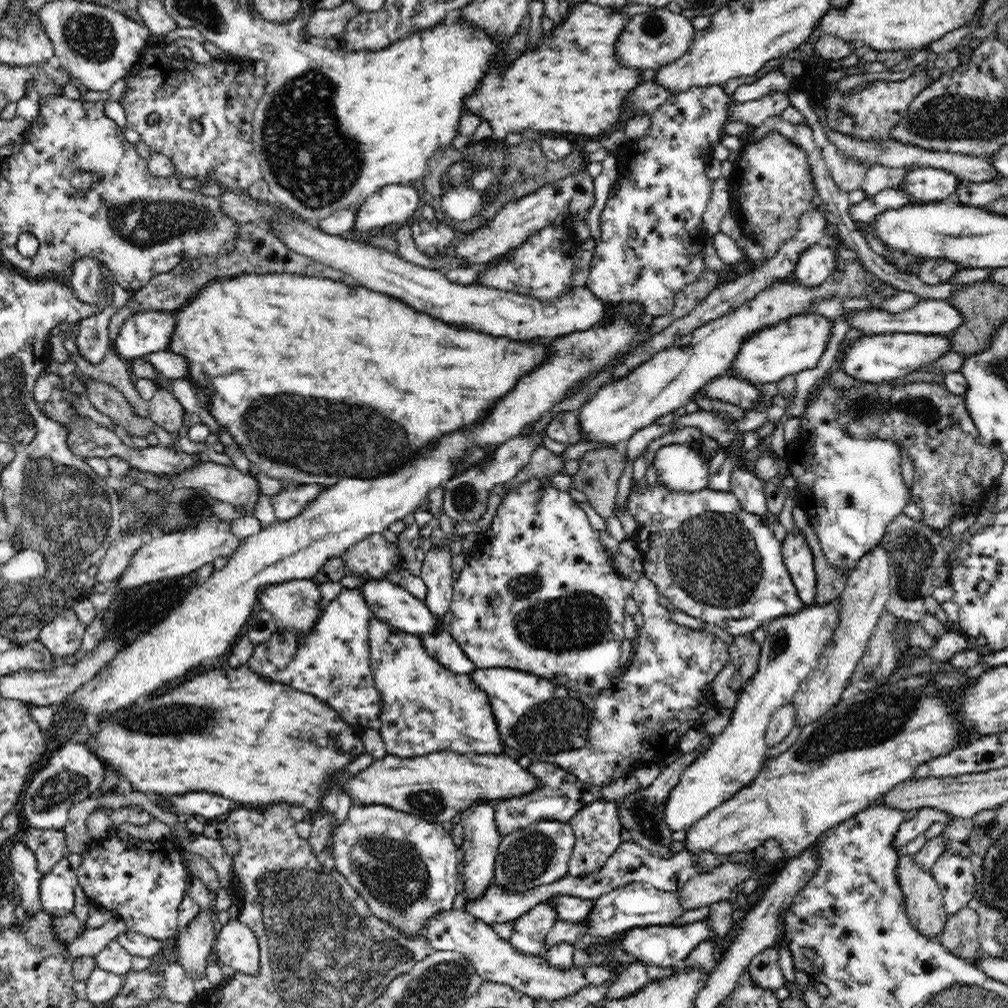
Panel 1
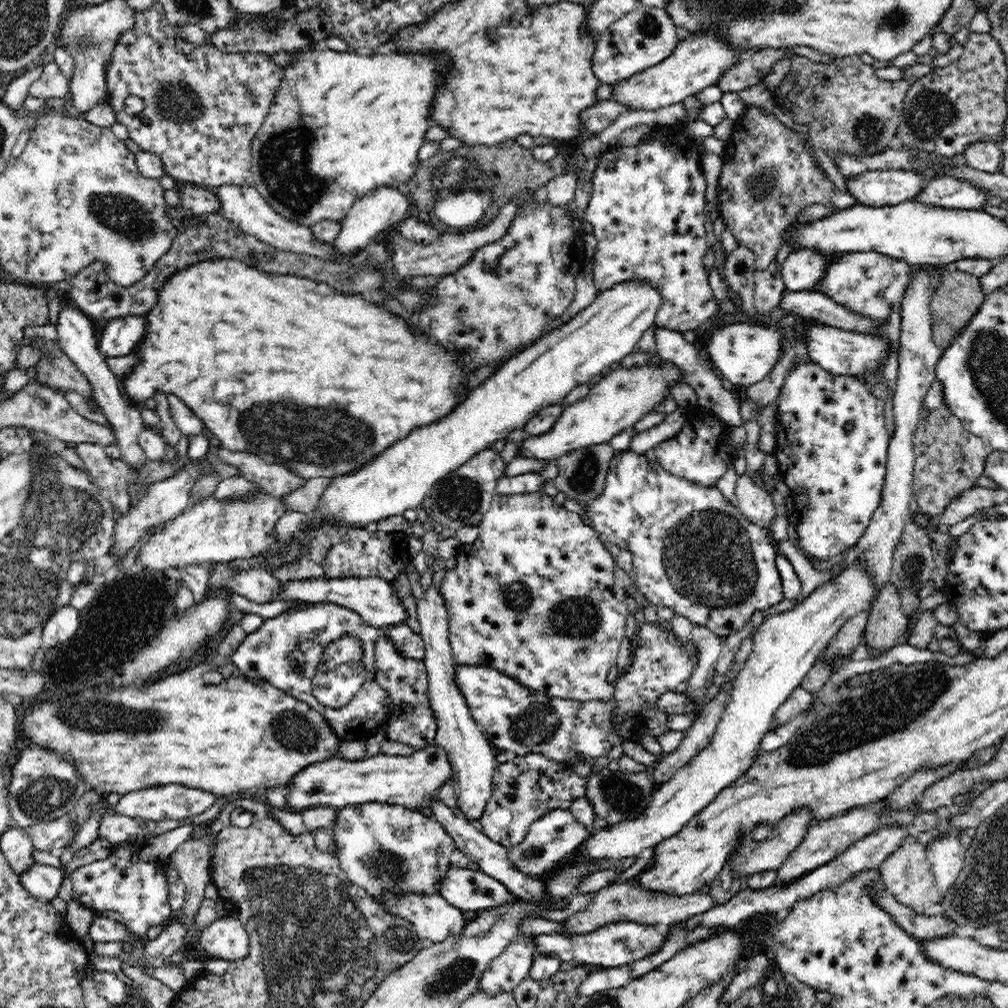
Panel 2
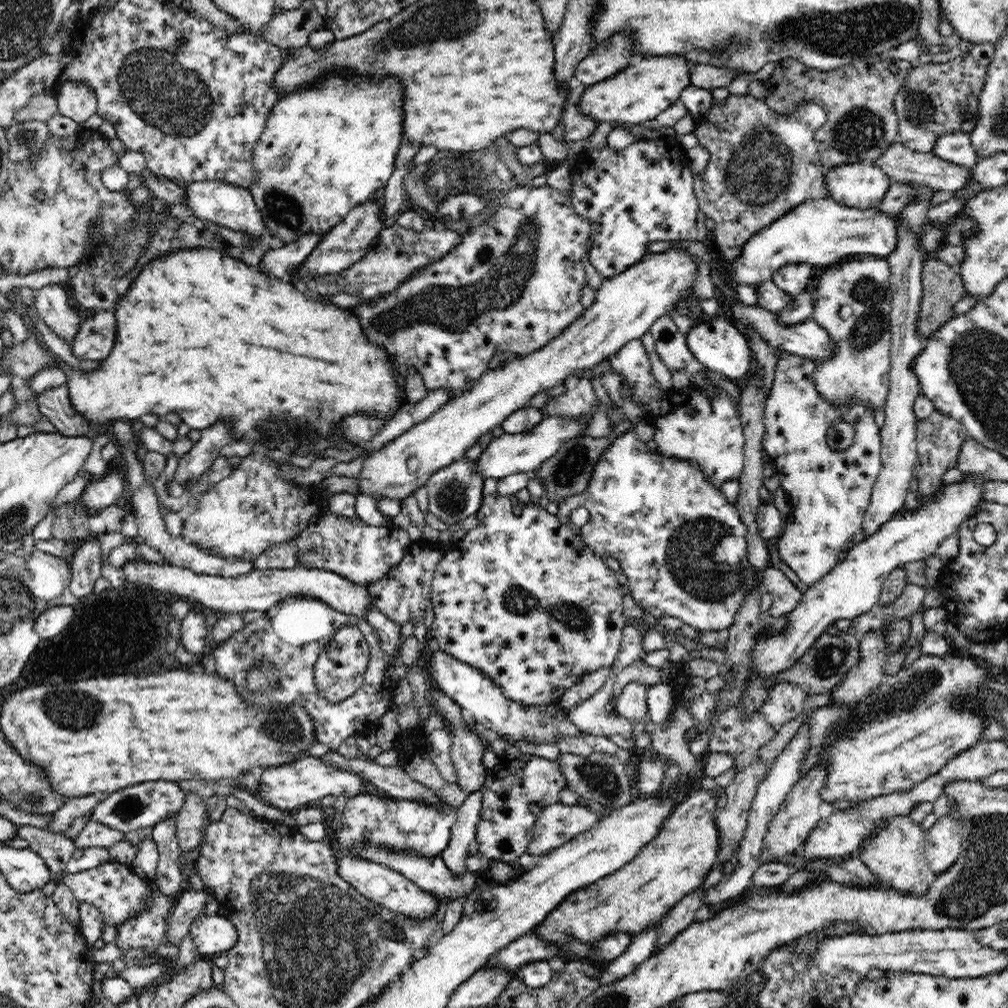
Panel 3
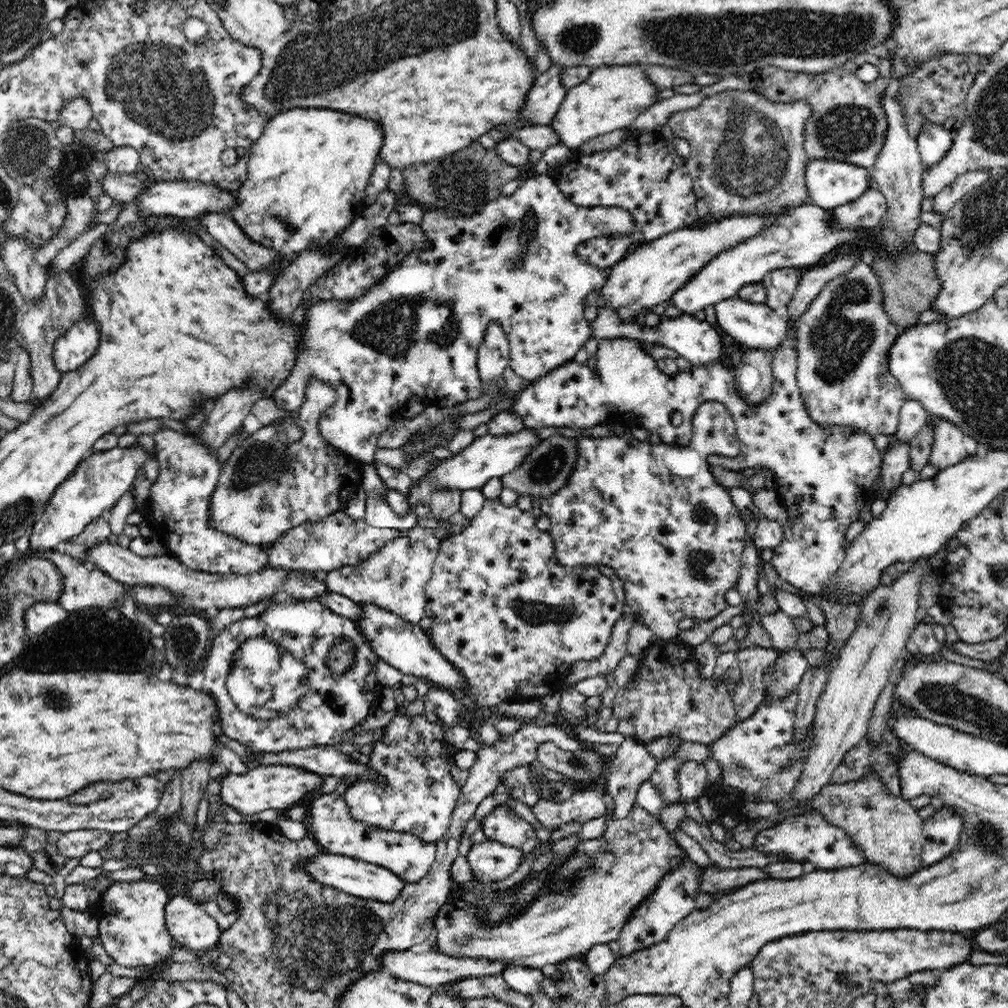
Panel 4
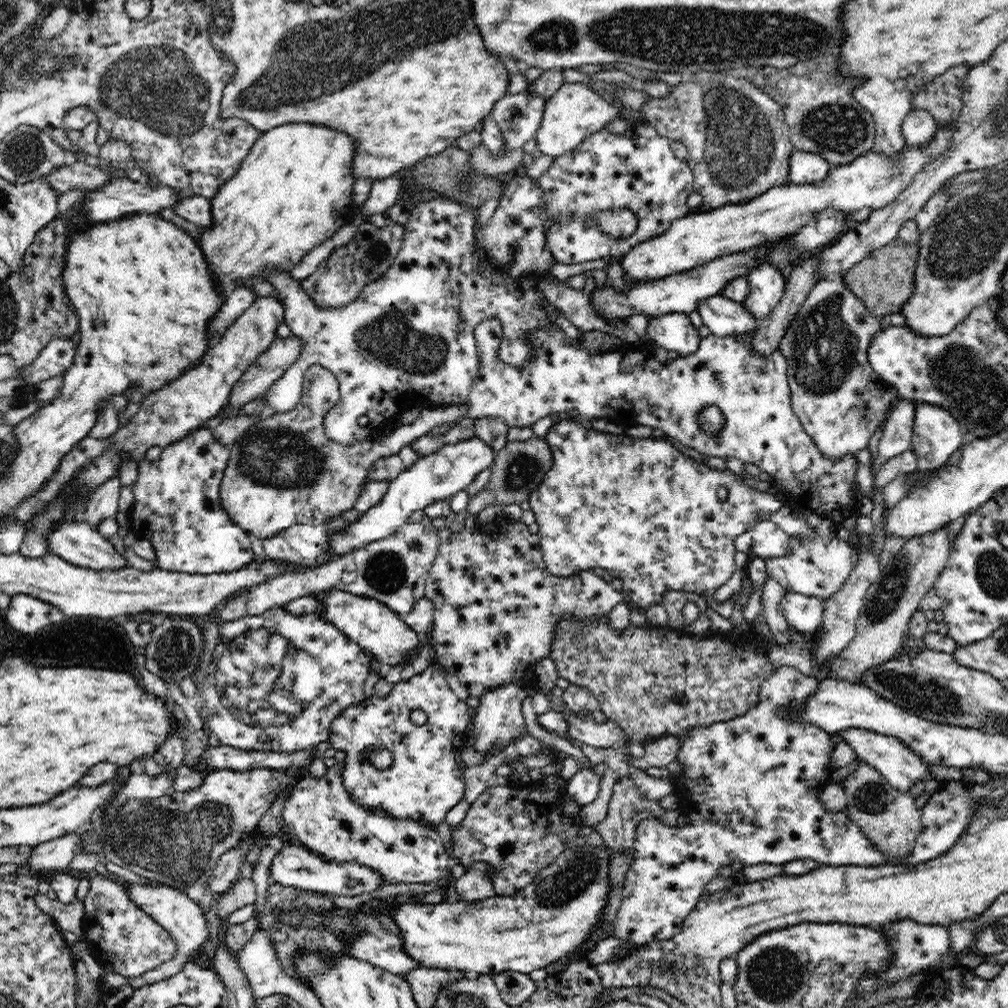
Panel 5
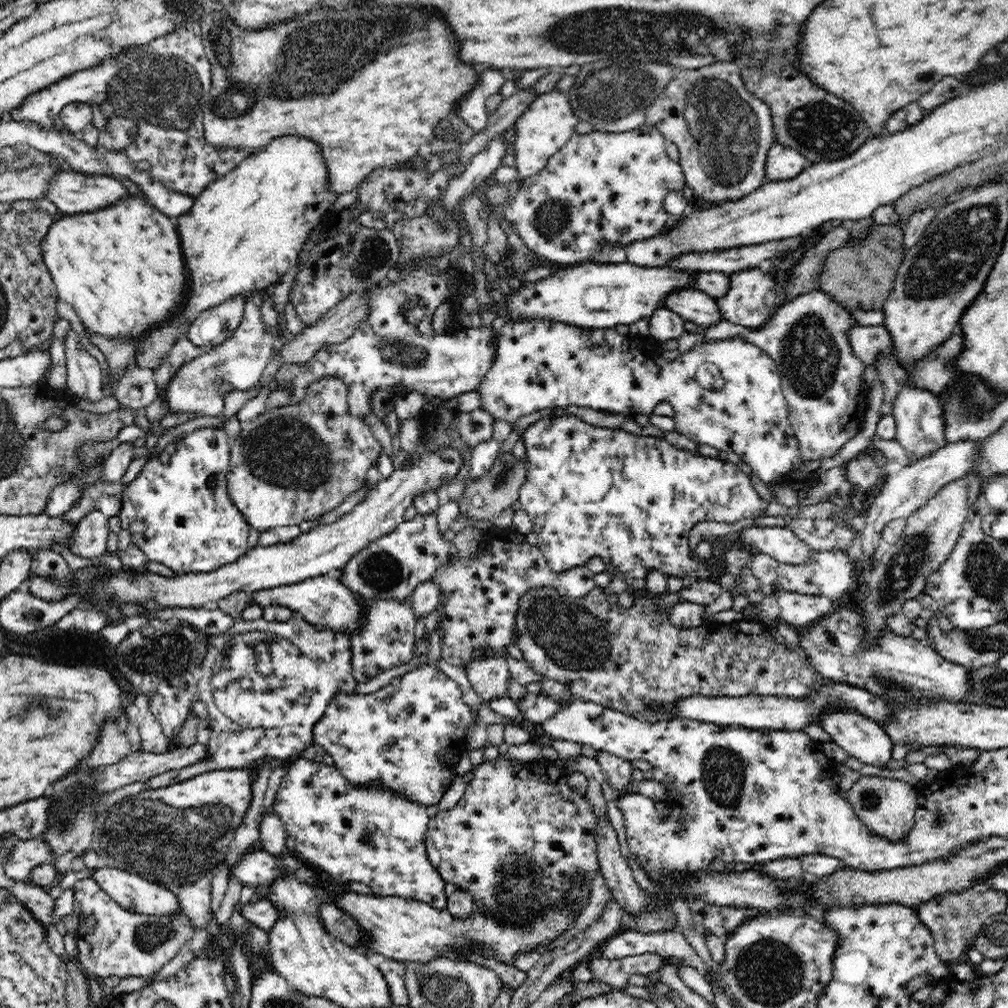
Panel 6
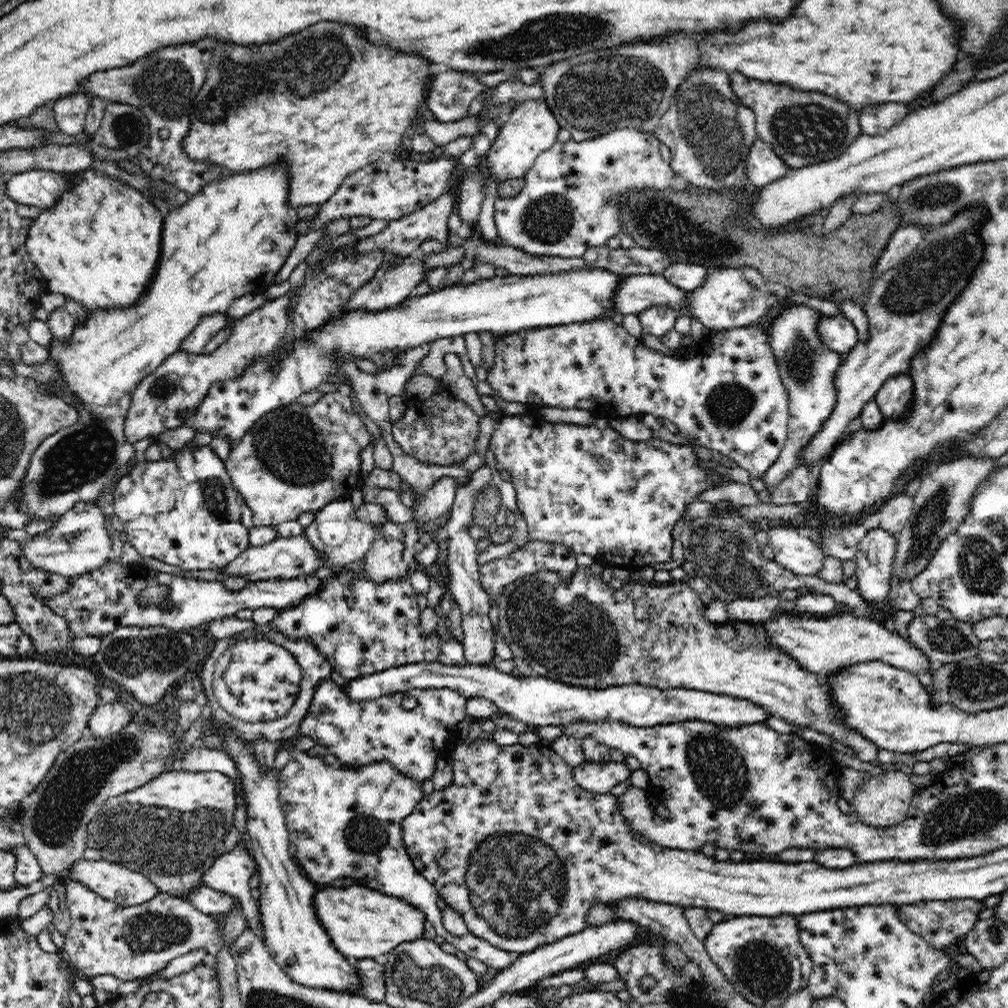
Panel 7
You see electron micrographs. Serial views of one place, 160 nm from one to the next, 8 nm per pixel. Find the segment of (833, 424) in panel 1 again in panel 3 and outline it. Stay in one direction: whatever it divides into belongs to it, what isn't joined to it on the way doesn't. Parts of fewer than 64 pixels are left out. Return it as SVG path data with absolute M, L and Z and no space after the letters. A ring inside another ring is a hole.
M784 351L776 361L774 383L765 401L765 433L763 449L776 465L775 476L780 479L788 504L792 507L791 519L777 544L783 560L807 585L818 582L839 563L840 552L851 545L851 538L863 529L864 515L872 498L872 489L882 467L881 431L874 424L874 412L867 401L827 400L815 388L815 364L812 359L796 356ZM834 420L852 424L855 433L853 443L843 450L832 449L826 441L826 430Z

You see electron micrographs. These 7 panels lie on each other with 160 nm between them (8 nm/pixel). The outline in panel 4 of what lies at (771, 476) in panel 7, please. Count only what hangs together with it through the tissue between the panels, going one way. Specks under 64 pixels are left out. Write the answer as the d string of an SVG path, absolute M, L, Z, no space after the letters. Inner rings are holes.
M869 258L852 266L848 272L841 273L828 281L812 300L810 306L797 318L795 329L797 352L796 378L811 419L823 428L835 425L852 425L855 432L891 434L896 432L899 412L906 399L900 383L890 371L890 350L900 334L882 307L879 278Z

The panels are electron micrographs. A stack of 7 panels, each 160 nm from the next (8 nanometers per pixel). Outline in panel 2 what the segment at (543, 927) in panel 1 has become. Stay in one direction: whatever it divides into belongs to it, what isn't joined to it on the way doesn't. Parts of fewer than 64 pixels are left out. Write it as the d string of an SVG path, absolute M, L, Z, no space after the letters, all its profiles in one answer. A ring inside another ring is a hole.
M521 935L516 938L516 941L511 944L496 958L492 960L482 978L480 978L480 986L478 991L484 993L502 993L502 992L513 992L518 984L522 983L522 980L530 977L530 968L532 968L532 960L536 956L536 950L538 947L534 945L534 936L526 937Z

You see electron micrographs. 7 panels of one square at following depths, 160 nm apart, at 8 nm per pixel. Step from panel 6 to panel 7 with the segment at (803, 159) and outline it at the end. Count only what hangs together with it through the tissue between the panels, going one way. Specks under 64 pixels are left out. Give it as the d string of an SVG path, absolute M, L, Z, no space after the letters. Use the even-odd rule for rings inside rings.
M756 140L747 156L747 180L749 188L762 187L782 178L790 168L784 164L769 144Z

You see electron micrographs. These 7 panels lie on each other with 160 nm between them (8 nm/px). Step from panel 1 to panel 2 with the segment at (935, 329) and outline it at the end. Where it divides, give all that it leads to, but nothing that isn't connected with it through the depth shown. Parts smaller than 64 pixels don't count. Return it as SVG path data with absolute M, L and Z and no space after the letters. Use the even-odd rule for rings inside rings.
M784 289L779 305L784 313L790 312L798 318L812 319L818 324L845 331L871 334L881 325L877 320L860 316L849 308L836 304L817 290L789 291Z

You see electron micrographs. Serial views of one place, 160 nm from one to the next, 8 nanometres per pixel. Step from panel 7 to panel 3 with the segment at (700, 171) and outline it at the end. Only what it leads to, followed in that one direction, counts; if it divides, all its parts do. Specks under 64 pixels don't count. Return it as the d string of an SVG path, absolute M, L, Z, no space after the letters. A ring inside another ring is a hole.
M749 93L730 95L721 105L712 99L709 110L697 118L696 130L691 133L698 138L699 146L709 152L709 161L703 173L693 173L695 193L700 197L700 208L707 218L714 220L711 239L717 245L720 258L736 262L744 243L763 228L782 218L795 206L816 199L832 198L825 180L828 167L819 160L814 141L816 131L827 120L826 112L819 104L808 101L792 114L778 114L763 99Z

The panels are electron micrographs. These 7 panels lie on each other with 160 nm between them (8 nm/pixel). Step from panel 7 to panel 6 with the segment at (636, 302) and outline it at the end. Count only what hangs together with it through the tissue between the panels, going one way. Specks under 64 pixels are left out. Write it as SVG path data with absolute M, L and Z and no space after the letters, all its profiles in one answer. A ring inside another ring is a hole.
M692 287L676 289L663 300L665 309L673 310L685 321L694 322L700 328L724 321L720 316L715 298Z

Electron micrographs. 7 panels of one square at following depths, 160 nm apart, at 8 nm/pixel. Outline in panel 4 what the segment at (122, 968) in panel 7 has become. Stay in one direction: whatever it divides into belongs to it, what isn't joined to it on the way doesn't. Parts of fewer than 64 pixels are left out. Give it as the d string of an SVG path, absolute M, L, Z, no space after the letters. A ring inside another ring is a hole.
M153 880L140 882L115 882L103 894L103 903L92 906L90 913L98 920L98 938L102 941L108 956L114 963L126 968L153 969L170 961L176 942L168 932L166 921L166 906L170 900L166 887Z

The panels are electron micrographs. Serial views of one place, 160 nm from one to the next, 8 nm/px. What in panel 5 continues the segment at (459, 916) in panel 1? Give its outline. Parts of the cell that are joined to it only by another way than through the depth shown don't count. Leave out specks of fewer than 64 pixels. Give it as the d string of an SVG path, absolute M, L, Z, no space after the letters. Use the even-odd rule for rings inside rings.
M290 845L281 849L273 858L270 866L270 880L302 890L316 891L328 896L358 896L376 890L383 882L383 876L374 868L356 864L352 861L332 861L308 851L304 847Z

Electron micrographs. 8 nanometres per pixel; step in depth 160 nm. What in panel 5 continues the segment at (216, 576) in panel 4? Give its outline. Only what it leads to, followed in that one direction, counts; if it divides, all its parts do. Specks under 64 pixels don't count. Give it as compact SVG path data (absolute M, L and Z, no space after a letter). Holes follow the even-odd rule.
M64 520L54 528L54 531L56 531L54 534L48 536L47 550L50 553L55 553L62 560L67 560L70 564L97 571L114 571L130 566L126 557L122 556L106 537L83 520Z

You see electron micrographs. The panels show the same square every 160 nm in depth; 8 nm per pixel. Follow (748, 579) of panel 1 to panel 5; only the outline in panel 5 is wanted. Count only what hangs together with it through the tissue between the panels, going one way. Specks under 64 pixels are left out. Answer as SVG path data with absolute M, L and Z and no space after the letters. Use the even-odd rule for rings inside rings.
M563 419L551 426L545 434L545 441L549 444L554 461L552 461L552 470L546 472L542 483L536 491L530 494L527 499L530 503L530 510L534 512L536 523L538 523L538 537L540 537L541 551L543 554L546 568L556 577L570 577L571 575L586 572L588 569L604 568L608 574L622 580L623 594L627 598L627 604L640 610L647 610L653 605L662 604L662 598L668 590L673 592L688 592L702 596L712 595L717 588L726 584L734 570L734 554L736 536L744 534L754 524L754 521L760 514L772 514L780 510L785 501L774 491L758 492L756 488L748 486L746 482L731 472L730 470L714 470L707 466L706 462L696 462L690 456L676 449L670 441L665 438L648 437L639 439L627 434L616 435L612 433L601 432L596 429L585 428L582 423L574 419Z

